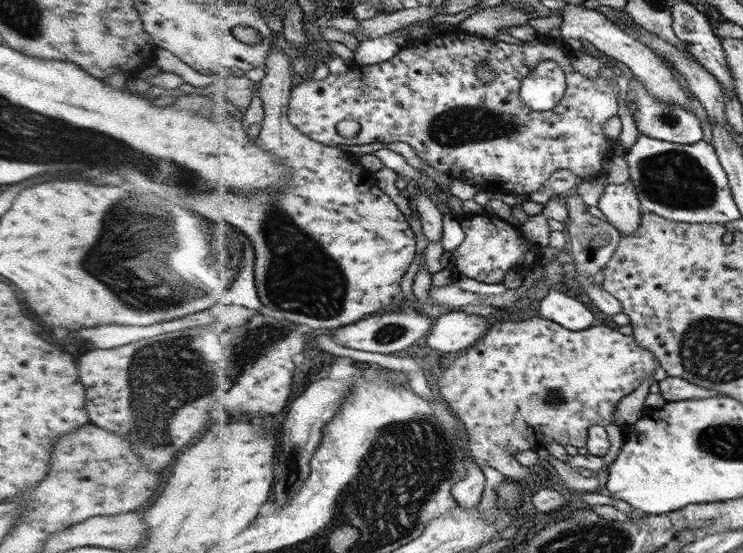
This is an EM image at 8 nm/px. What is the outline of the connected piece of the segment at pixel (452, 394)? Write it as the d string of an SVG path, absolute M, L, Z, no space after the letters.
M534 317L524 321L502 321L494 323L487 330L487 333L477 340L468 352L462 354L453 363L448 364L447 371L439 379L440 396L451 404L456 414L463 420L465 434L468 438L467 450L474 457L475 462L480 466L489 466L500 472L508 481L526 482L531 477L528 467L523 466L514 459L514 454L518 451L534 450L534 446L538 449L544 448L547 442L555 441L566 447L571 445L576 449L585 448L588 442L588 432L591 426L600 425L608 426L614 421L615 408L621 398L628 396L634 392L642 381L653 375L656 366L659 364L655 355L642 348L635 341L633 335L624 335L617 329L607 325L591 326L586 330L568 330L567 327L560 326L560 323L554 322L552 319L544 317Z

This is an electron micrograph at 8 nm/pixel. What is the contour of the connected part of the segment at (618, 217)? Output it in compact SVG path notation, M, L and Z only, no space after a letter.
M632 179L623 184L606 185L597 207L621 236L633 233L638 228L642 212Z

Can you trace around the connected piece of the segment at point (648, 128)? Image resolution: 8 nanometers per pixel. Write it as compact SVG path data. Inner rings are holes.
M624 69L625 73L630 77L629 88L635 94L636 114L633 119L637 124L637 130L642 134L654 138L656 140L664 140L676 144L694 144L702 140L702 124L698 122L698 118L692 112L684 110L682 106L672 106L667 102L658 102L649 92L648 89L634 76L632 72Z

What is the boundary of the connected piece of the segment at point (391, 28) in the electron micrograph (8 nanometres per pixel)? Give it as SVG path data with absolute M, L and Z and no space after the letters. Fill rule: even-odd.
M439 1L430 6L420 6L420 8L407 9L396 12L394 14L377 14L372 19L360 20L360 30L352 32L354 37L364 35L359 43L374 40L379 37L386 37L396 34L398 30L410 26L415 22L426 22L438 14L446 15L446 5Z

